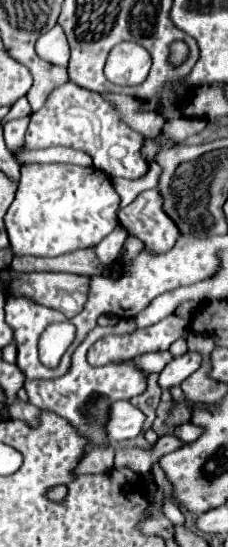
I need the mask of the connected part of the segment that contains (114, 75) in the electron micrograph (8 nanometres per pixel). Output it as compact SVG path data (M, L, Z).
M134 41L118 43L110 51L104 73L116 85L138 85L150 71L150 53Z

